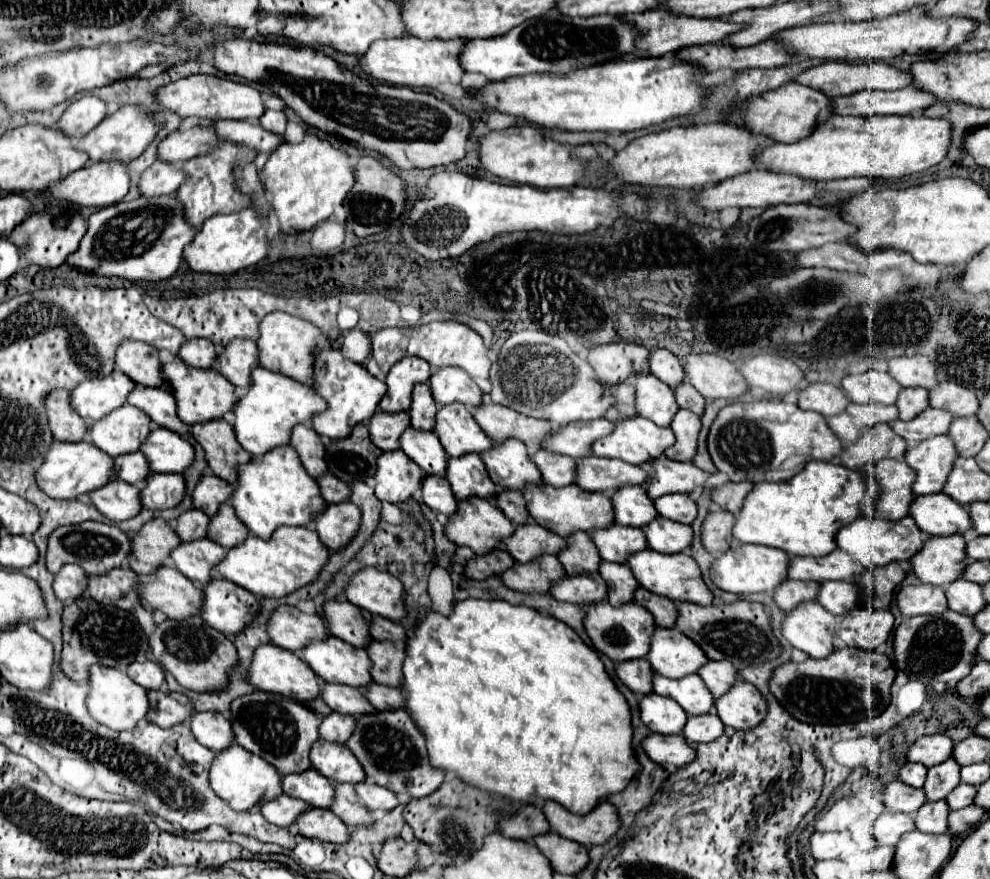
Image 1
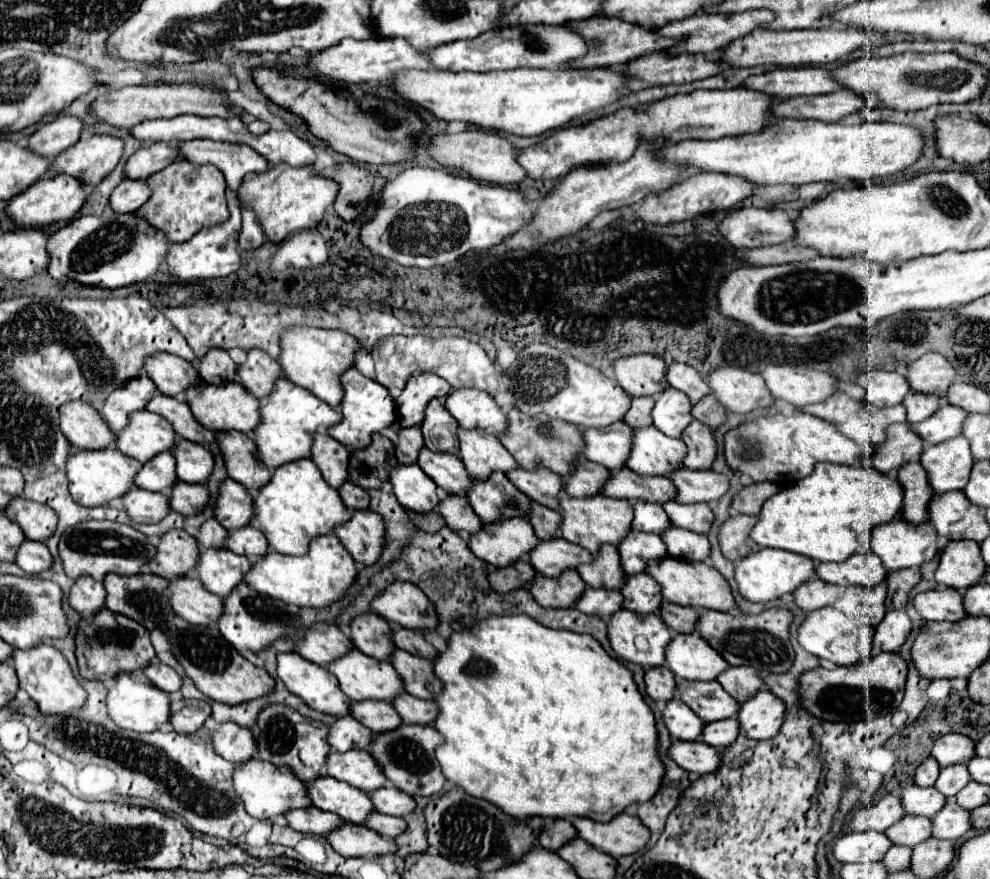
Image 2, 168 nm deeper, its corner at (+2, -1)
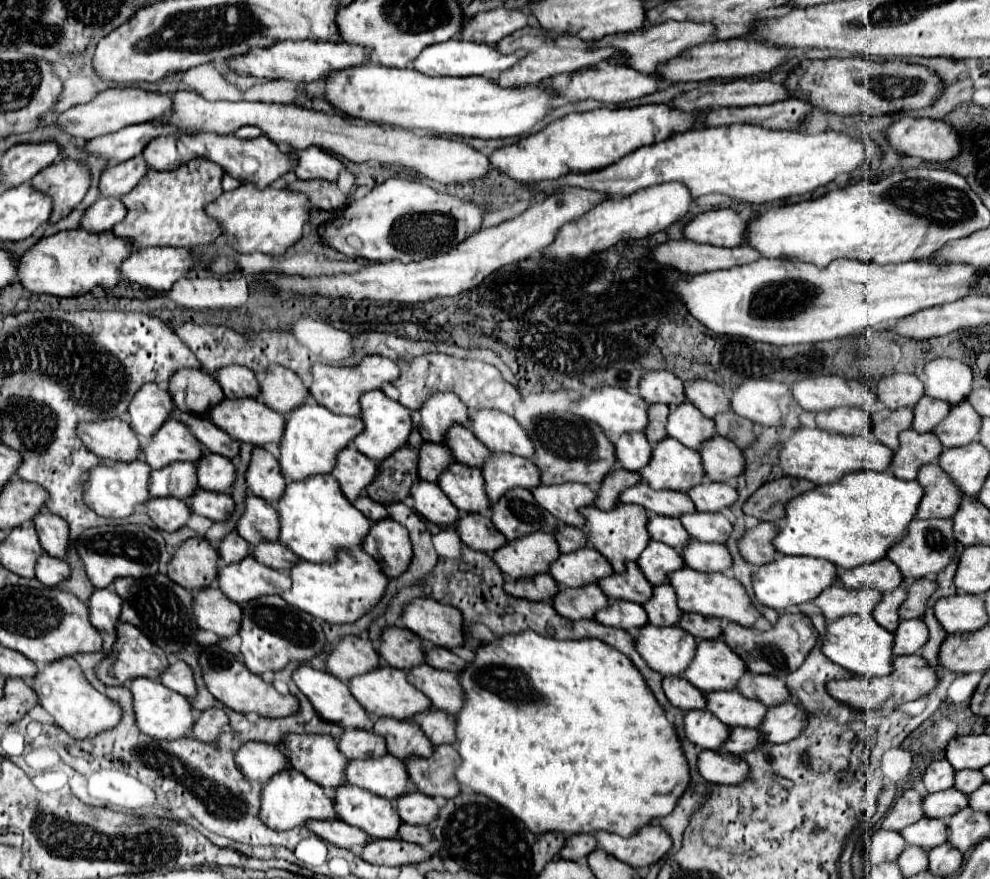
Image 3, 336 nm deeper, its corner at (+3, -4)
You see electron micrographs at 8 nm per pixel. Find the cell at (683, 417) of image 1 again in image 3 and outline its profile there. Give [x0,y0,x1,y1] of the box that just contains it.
[701,436,745,482]

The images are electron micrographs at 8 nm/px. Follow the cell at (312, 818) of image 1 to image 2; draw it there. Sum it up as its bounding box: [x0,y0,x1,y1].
[326,823,394,857]

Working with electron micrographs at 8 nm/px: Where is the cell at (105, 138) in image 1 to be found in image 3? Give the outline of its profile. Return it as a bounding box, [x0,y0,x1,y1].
[31,158,89,224]

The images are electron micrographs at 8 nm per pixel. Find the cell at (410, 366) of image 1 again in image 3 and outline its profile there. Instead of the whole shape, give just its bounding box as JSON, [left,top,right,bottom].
[419,394,469,444]

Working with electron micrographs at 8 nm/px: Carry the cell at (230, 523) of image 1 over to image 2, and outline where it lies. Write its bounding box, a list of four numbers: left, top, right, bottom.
[224,525,268,559]

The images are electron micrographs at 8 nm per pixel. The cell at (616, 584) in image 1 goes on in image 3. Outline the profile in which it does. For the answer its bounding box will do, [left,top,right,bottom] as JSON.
[643,584,681,626]

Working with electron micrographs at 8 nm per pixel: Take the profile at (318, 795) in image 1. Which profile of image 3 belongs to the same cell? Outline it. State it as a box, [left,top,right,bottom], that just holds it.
[335,786,403,838]

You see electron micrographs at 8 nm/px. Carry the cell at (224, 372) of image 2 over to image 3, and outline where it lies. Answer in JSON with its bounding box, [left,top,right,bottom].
[217,366,261,398]

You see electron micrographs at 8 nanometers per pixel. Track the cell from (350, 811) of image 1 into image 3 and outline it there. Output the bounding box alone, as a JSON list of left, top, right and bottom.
[399,824,431,846]

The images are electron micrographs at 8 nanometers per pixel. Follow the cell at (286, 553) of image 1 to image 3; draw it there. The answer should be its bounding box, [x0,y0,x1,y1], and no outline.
[283,548,389,624]

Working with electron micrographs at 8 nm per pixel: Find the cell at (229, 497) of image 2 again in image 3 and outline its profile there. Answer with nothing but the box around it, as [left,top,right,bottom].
[237,494,281,544]

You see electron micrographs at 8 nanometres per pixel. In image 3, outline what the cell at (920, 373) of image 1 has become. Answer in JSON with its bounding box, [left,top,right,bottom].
[923,358,973,406]

